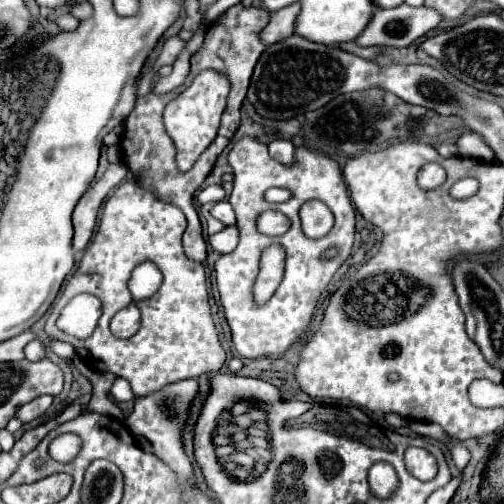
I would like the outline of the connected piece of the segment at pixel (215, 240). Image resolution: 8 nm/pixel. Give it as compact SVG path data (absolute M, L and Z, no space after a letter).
M226 227L224 231L212 235L208 239L208 243L218 253L230 253L230 251L234 251L236 245L238 245L238 227Z

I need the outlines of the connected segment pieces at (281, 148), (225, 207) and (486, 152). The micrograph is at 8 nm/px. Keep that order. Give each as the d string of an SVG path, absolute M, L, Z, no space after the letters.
M274 139L274 141L270 141L268 149L270 149L270 155L278 163L282 163L282 165L292 165L294 163L294 145L292 145L292 141L288 141L288 139Z
M228 201L216 203L216 205L212 207L212 215L214 215L216 219L220 219L222 223L226 223L226 225L236 225L236 215L234 215L232 205L230 205Z
M464 131L458 141L456 141L458 153L464 157L472 157L472 159L482 159L482 161L492 161L494 159L494 151L484 143L484 139L472 131Z

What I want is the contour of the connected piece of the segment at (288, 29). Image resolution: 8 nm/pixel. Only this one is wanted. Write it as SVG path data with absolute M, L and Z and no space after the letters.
M292 3L284 9L278 9L276 13L270 13L270 23L266 25L266 29L260 33L262 41L266 45L270 43L278 43L286 37L290 37L294 31L294 23L296 23L296 15L300 13L300 3Z

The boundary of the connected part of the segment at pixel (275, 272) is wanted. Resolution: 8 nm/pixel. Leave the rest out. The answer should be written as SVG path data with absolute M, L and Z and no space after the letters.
M272 245L262 255L262 267L254 283L254 301L256 305L264 305L280 285L284 275L284 249L280 245Z

